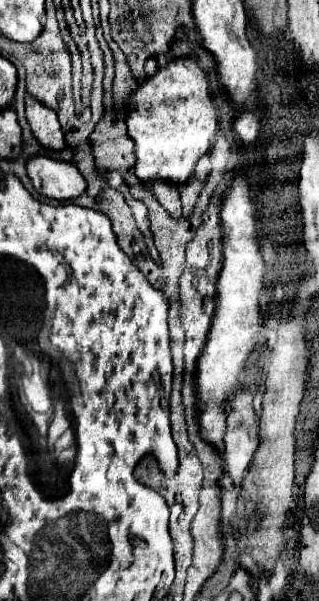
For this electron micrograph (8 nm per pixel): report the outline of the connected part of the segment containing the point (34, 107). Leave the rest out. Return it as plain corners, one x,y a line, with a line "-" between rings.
26,95
26,117
28,117
28,123
32,127
34,137
38,139
38,143
42,147
52,149
52,151
60,151
66,147
64,131
58,123
56,111
44,107
40,101

